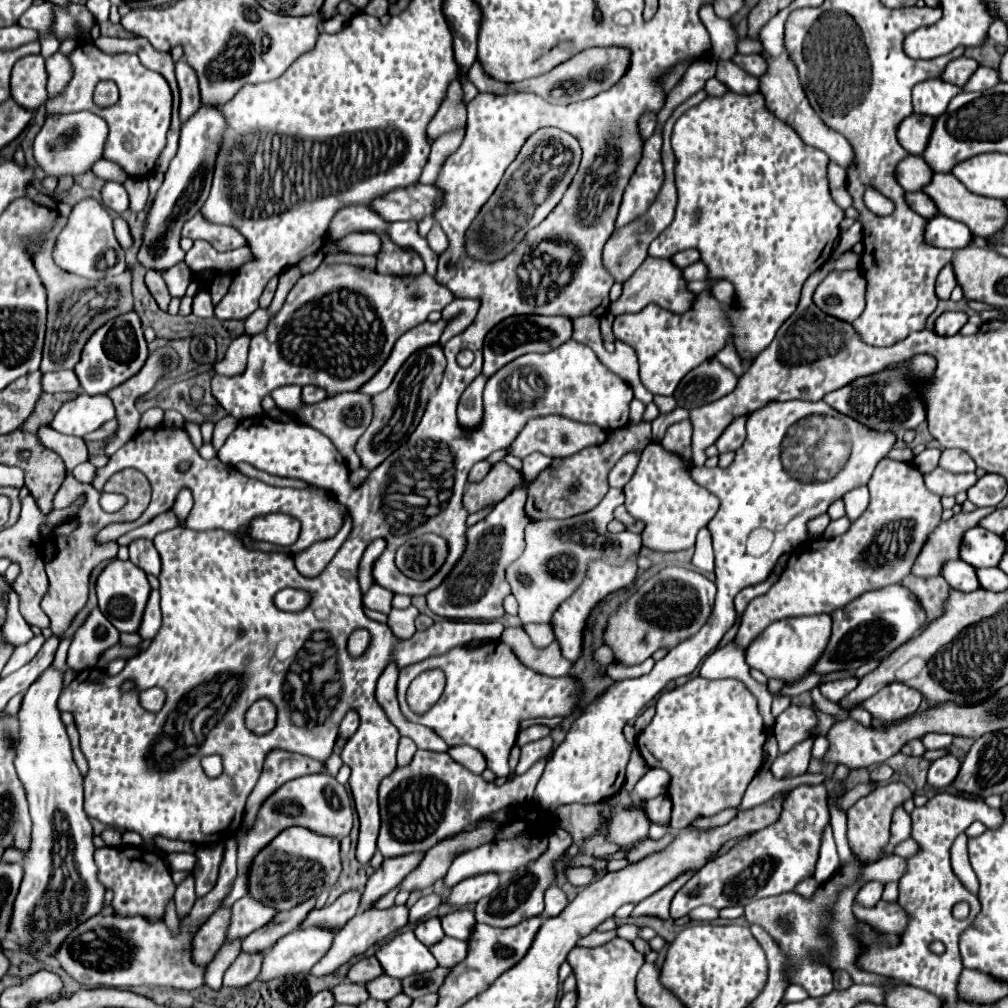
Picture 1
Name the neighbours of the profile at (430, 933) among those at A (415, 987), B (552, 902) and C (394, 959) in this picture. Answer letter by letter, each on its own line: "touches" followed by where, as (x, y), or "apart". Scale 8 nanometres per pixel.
A: apart
B: apart
C: touches (420, 940)

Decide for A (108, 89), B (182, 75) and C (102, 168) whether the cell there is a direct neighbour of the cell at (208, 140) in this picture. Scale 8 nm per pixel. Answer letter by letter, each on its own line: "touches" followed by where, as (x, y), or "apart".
A: apart
B: touches (193, 113)
C: apart

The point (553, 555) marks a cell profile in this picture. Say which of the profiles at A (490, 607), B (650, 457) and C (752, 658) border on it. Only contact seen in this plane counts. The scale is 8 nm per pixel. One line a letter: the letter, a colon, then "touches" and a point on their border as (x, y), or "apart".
A: touches (517, 559)
B: touches (624, 496)
C: apart

